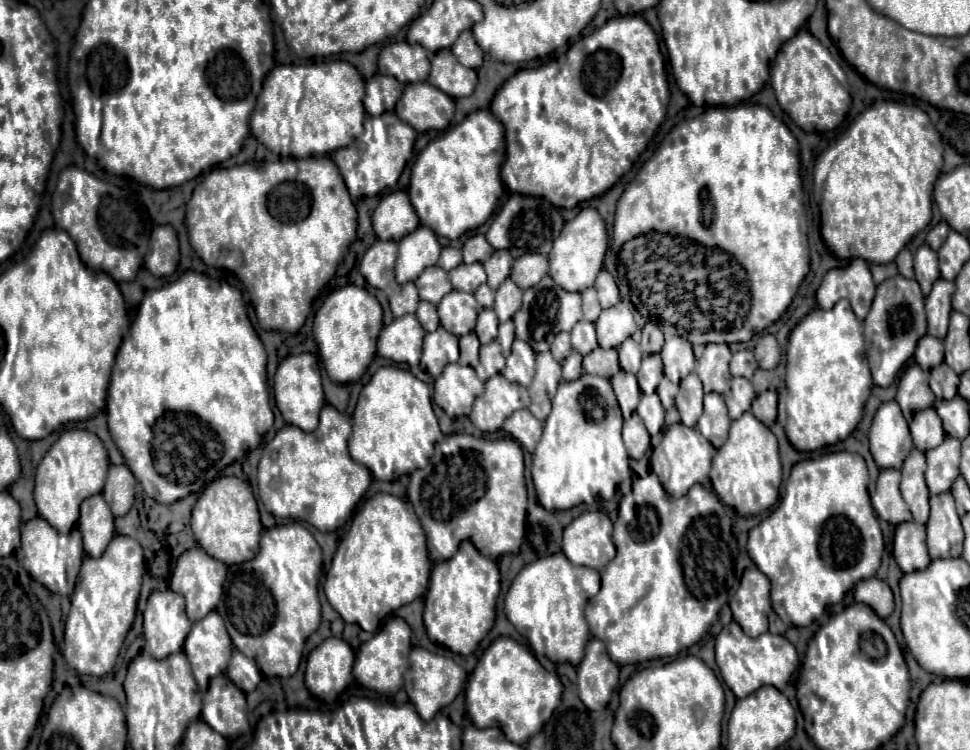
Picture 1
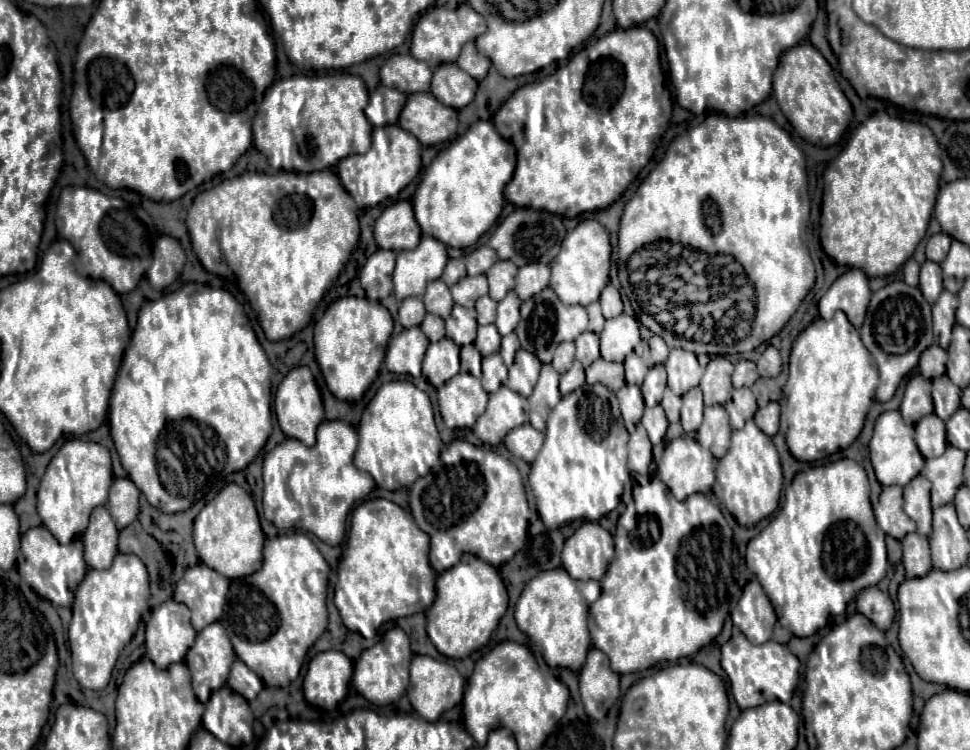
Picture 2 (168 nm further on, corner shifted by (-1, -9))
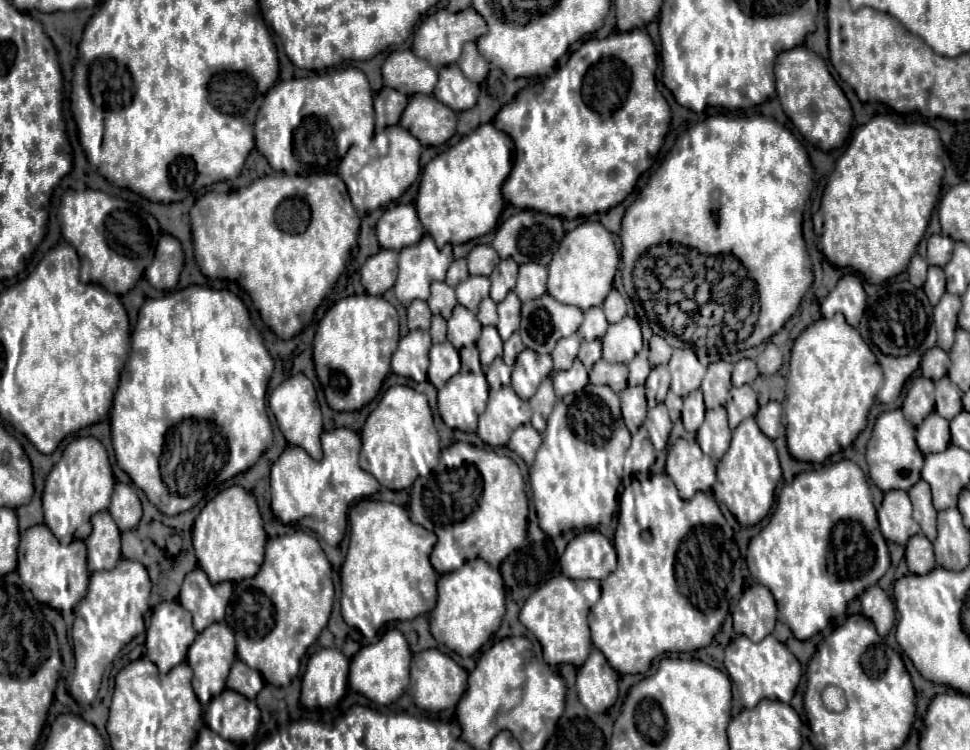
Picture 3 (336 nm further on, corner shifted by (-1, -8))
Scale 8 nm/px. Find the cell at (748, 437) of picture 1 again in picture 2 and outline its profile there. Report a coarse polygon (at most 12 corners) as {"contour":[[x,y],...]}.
{"contour":[[753,421],[733,431],[713,493],[751,527],[777,509],[779,453]]}

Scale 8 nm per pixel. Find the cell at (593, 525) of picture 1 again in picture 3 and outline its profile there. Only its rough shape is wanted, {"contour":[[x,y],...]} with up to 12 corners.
{"contour":[[597,530],[577,534],[561,556],[569,578],[607,578],[613,544]]}

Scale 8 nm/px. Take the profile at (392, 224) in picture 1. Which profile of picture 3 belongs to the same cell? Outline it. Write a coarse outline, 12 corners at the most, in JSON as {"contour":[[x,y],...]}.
{"contour":[[413,204],[389,206],[375,232],[401,250],[423,236]]}

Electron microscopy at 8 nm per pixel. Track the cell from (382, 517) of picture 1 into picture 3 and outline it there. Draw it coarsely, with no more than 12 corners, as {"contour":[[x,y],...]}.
{"contour":[[393,502],[349,510],[343,620],[429,614],[437,536]]}

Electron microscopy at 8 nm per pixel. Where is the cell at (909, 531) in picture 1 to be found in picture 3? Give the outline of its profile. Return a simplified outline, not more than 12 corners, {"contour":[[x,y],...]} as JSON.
{"contour":[[923,534],[911,536],[905,560],[913,574],[935,568],[933,544]]}

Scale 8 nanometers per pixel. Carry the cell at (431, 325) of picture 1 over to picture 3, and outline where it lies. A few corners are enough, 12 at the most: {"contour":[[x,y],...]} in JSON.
{"contour":[[441,316],[431,320],[433,342],[445,342],[447,324]]}

